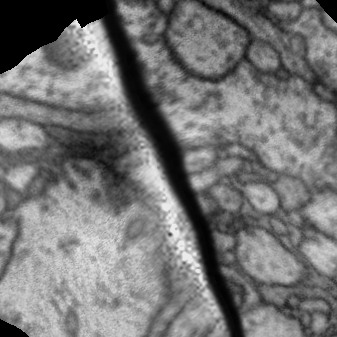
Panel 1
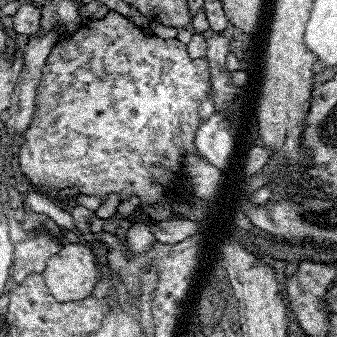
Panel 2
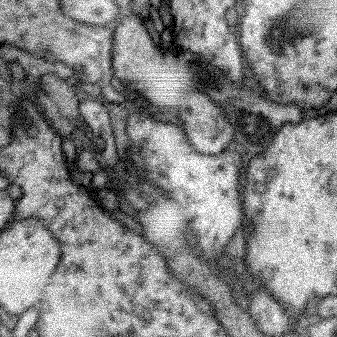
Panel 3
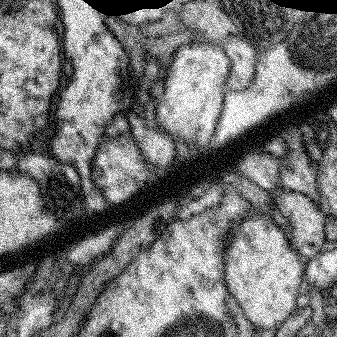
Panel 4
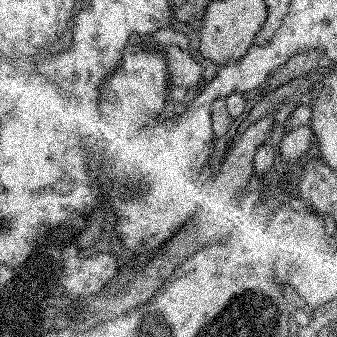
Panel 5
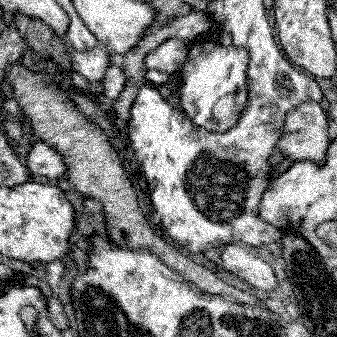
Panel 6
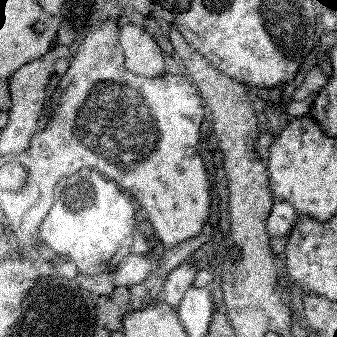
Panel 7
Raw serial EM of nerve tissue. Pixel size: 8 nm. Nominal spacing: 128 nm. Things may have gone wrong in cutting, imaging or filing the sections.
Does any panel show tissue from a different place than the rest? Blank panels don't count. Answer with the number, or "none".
2

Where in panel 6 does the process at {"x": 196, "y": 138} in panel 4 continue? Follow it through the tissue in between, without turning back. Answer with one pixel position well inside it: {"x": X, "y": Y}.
{"x": 114, "y": 22}

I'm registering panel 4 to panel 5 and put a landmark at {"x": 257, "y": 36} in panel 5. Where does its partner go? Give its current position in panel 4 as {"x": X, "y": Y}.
{"x": 230, "y": 84}

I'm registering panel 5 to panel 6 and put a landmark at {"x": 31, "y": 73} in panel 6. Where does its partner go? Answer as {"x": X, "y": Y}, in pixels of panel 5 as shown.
{"x": 300, "y": 77}

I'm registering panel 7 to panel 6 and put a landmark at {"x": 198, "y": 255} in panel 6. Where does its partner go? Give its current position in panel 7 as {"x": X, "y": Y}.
{"x": 173, "y": 66}

